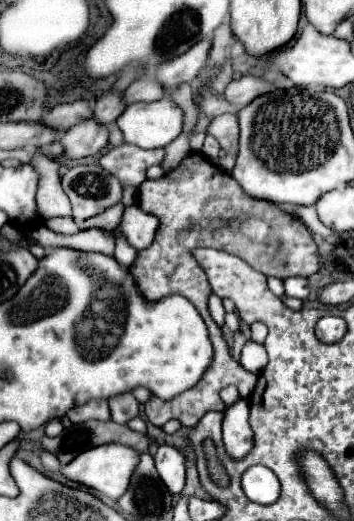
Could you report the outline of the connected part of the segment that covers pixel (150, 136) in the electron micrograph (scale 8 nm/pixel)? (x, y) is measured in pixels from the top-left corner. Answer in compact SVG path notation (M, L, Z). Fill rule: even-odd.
M171 100L135 102L117 118L127 144L139 148L163 148L181 134L183 110Z

